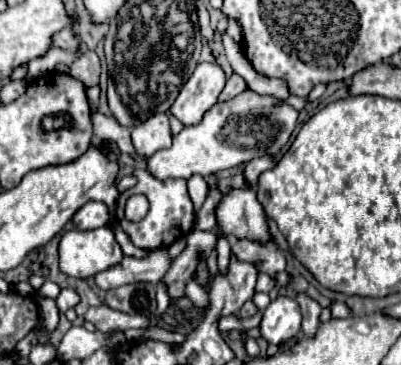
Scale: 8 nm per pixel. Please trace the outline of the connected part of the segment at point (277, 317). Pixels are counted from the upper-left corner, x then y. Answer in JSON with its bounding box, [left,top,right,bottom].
[259,296,301,346]

